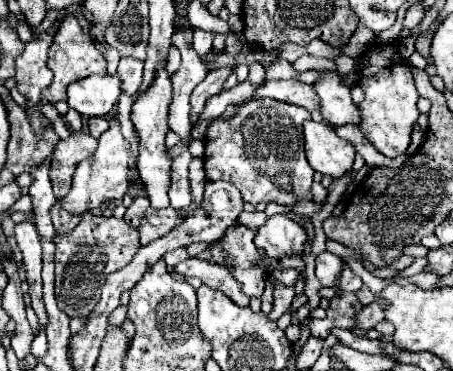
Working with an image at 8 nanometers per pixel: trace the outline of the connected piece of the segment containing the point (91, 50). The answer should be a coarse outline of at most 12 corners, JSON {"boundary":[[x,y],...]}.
{"boundary":[[66,16],[48,50],[52,84],[42,104],[66,100],[70,82],[106,74],[106,60]]}

